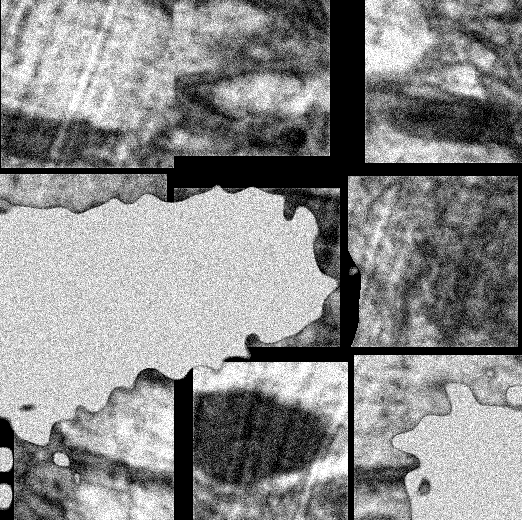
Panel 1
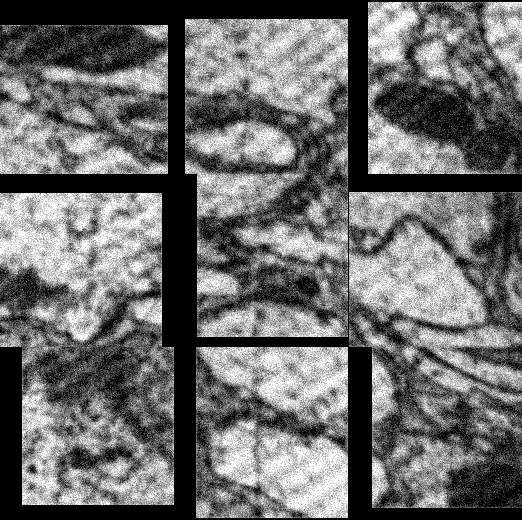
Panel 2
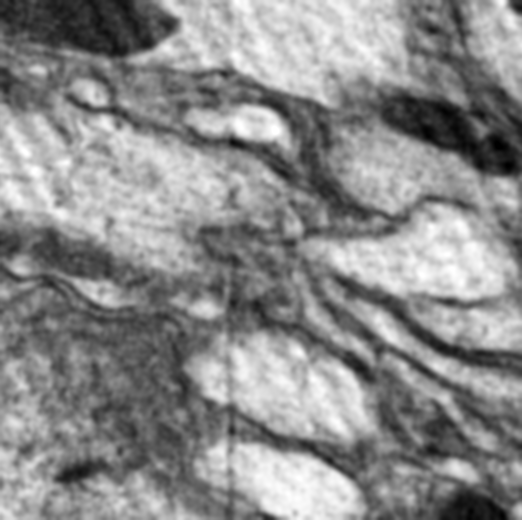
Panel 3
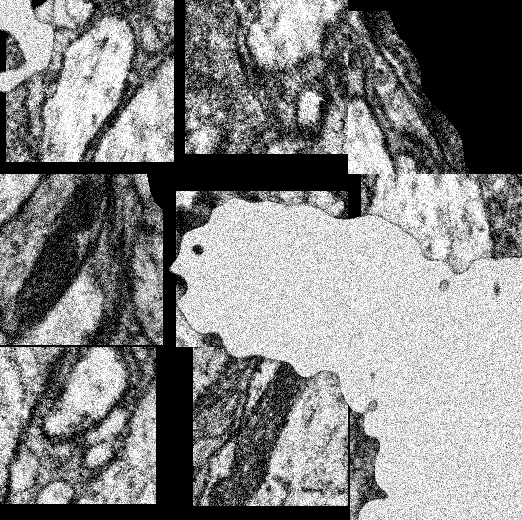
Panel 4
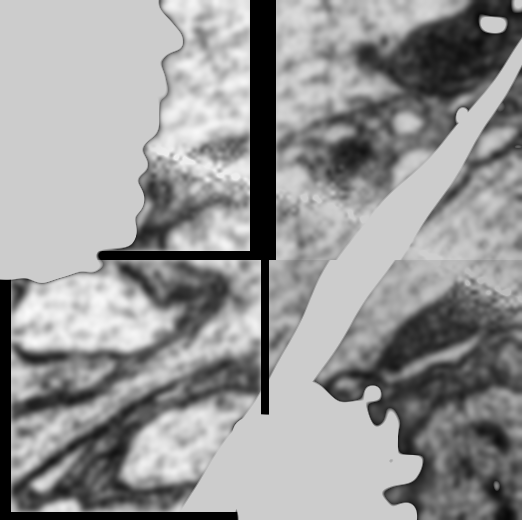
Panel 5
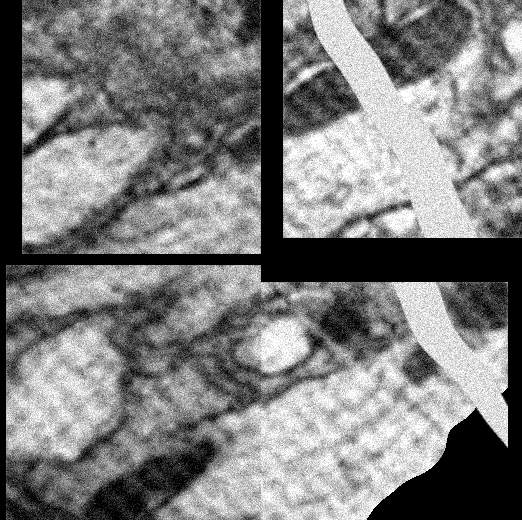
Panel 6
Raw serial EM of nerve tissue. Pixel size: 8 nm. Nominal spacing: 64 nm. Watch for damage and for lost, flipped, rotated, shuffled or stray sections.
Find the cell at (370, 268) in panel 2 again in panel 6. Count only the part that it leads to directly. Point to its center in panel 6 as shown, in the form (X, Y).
(60, 396)

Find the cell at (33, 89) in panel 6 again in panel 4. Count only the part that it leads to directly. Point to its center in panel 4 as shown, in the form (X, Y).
(91, 83)

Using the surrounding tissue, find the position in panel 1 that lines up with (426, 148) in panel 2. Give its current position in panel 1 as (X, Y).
(476, 153)

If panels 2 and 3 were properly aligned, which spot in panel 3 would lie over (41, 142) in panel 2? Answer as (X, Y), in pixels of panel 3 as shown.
(58, 128)

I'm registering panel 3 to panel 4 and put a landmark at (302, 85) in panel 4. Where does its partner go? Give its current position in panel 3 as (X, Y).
(222, 327)

